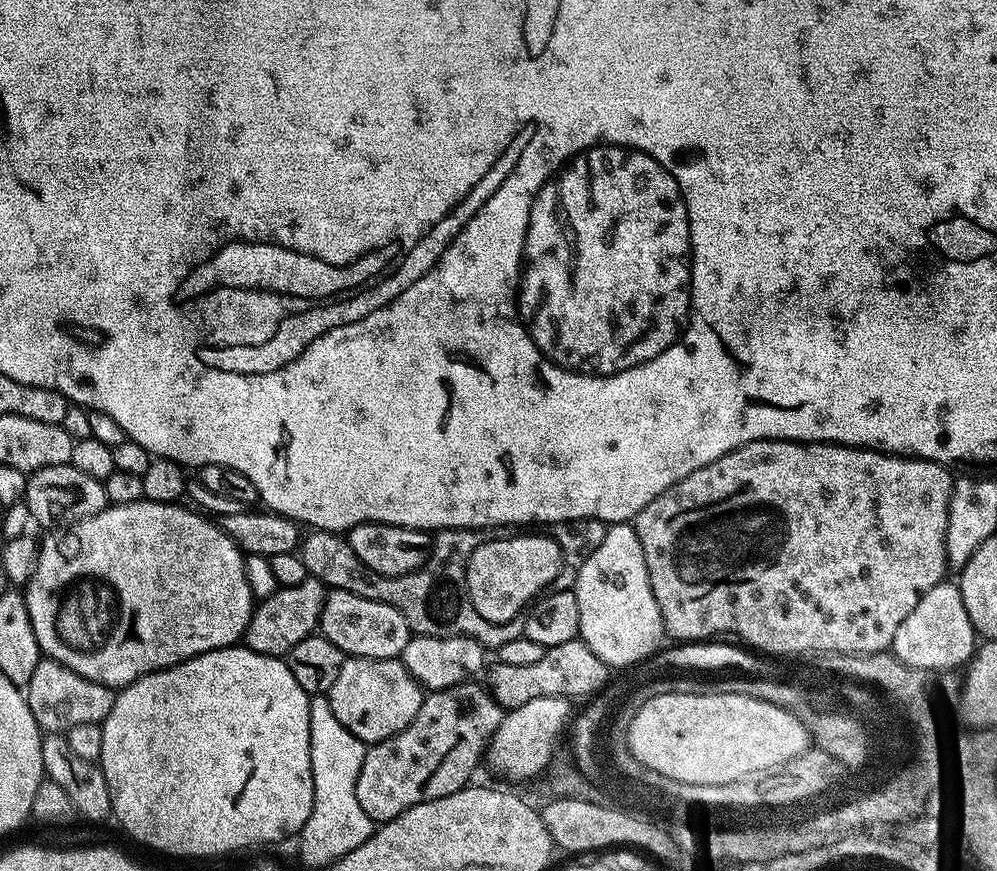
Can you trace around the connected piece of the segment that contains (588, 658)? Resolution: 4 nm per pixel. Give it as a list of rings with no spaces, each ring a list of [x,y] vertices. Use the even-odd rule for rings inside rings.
[[[577,638],[570,642],[562,642],[562,646],[545,648],[542,659],[533,662],[531,666],[506,666],[499,662],[493,663],[487,669],[486,687],[492,697],[500,703],[500,707],[507,710],[526,706],[533,698],[546,698],[547,696],[576,696],[591,697],[609,683],[610,669],[607,664],[586,646],[583,640]]]

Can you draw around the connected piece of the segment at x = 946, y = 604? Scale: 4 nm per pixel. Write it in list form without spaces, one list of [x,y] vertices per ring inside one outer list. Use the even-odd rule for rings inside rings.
[[[941,582],[935,584],[914,610],[898,626],[894,634],[891,653],[906,665],[925,674],[948,672],[951,668],[963,669],[976,654],[978,634],[970,622],[970,614],[966,614],[966,602],[962,602],[962,594],[955,583]]]

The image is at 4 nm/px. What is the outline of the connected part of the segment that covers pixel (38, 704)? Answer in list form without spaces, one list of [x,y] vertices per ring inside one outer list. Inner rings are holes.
[[[47,658],[34,666],[34,675],[26,685],[26,695],[30,714],[34,714],[40,729],[48,734],[66,734],[70,726],[82,726],[85,722],[103,725],[116,701],[116,692],[105,684],[82,678],[82,674],[74,674],[74,670]]]

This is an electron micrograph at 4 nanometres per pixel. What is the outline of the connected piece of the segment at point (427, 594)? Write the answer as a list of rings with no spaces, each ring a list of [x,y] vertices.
[[[490,528],[439,529],[422,567],[417,572],[401,576],[387,576],[378,574],[378,570],[370,570],[370,566],[350,550],[347,539],[334,532],[309,531],[299,545],[298,555],[311,579],[320,580],[329,589],[346,590],[350,594],[394,606],[417,636],[469,636],[485,650],[495,650],[524,635],[524,621],[517,618],[505,624],[488,622],[471,604],[465,564],[476,547],[490,542],[493,537],[494,532]]]

